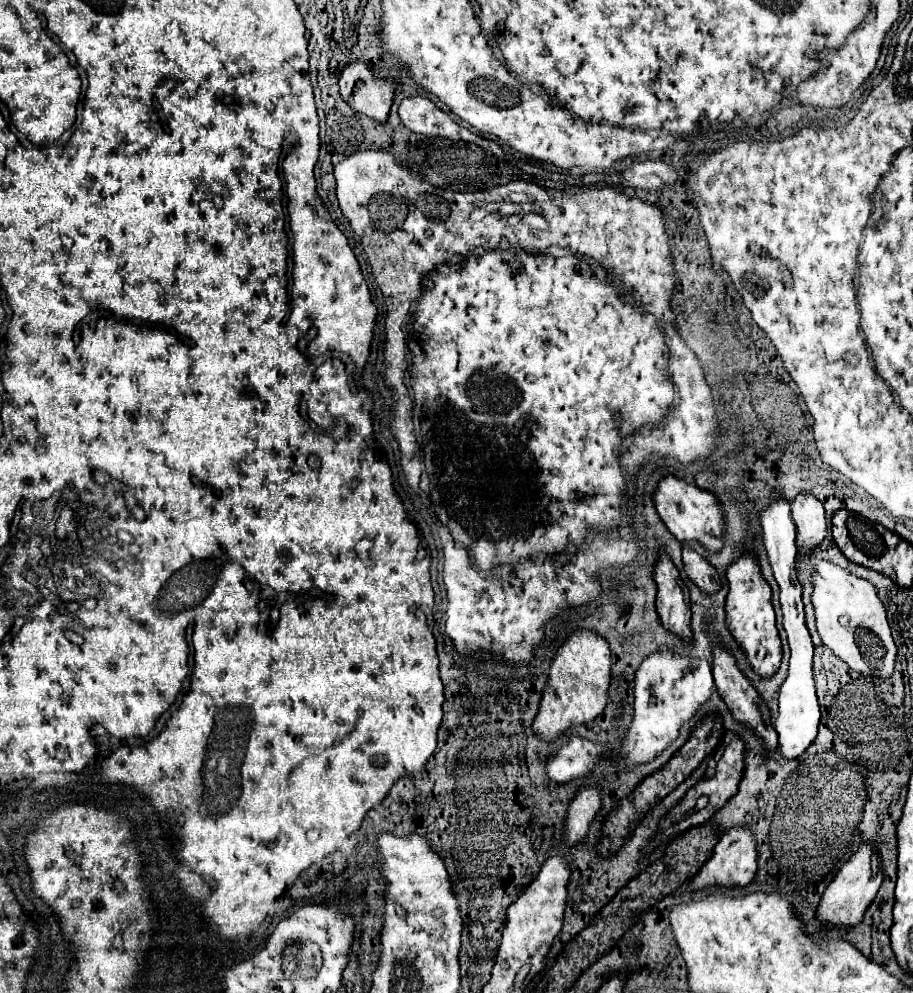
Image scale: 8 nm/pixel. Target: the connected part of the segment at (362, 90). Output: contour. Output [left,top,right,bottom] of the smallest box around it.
[340,62,394,124]

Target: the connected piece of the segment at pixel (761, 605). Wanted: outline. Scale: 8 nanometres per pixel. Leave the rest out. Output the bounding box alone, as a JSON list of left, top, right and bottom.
[724,554,782,678]

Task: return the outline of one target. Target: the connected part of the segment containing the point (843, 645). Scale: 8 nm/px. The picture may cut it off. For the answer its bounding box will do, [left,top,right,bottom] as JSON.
[812,560,896,680]

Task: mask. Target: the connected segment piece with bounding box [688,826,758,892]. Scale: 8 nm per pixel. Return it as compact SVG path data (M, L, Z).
M748 826L732 828L732 830L728 830L726 834L720 836L718 844L714 846L710 860L690 880L688 888L692 892L696 892L696 890L704 890L706 886L726 886L726 888L746 886L746 884L750 884L750 880L756 874L756 858L758 858L758 854L756 854L756 844L754 844L754 836L752 836L750 828Z

